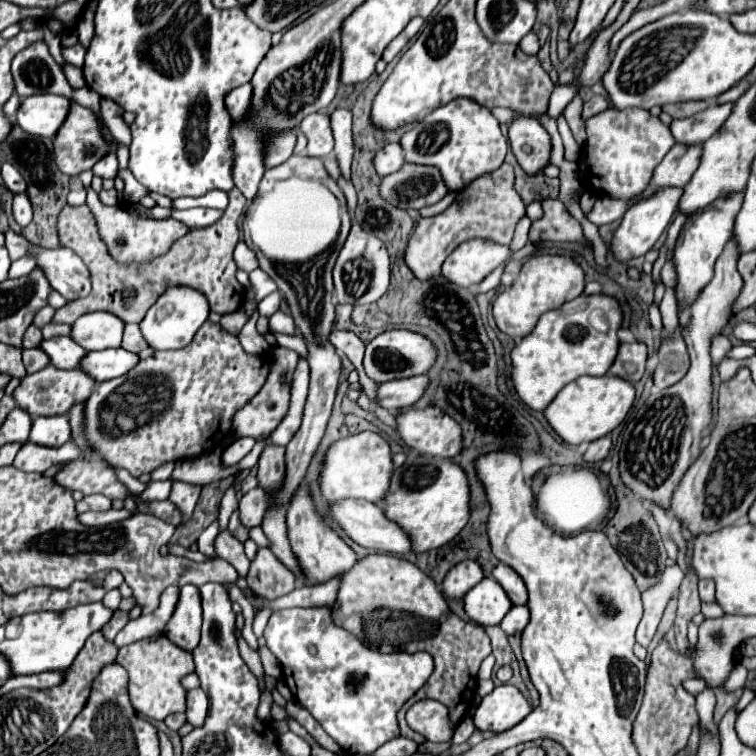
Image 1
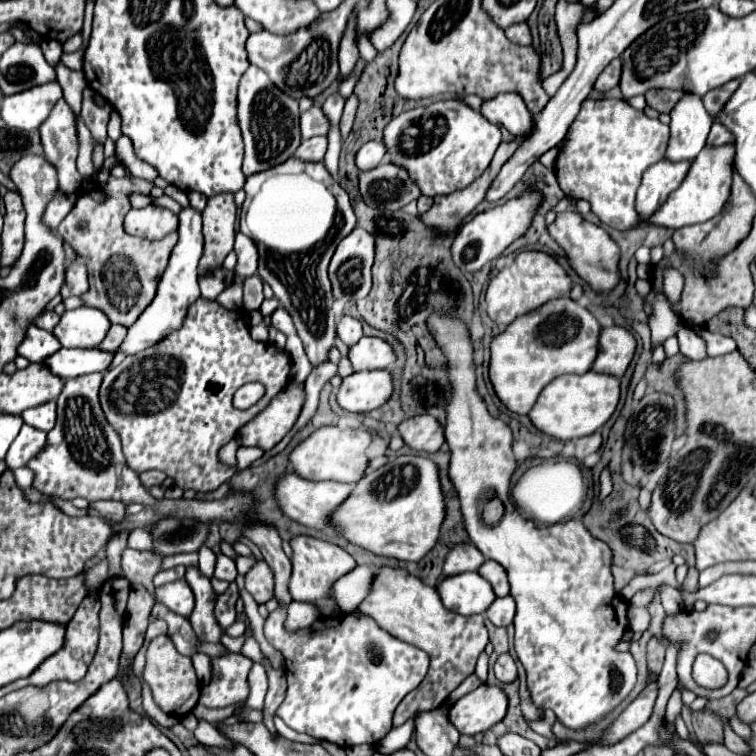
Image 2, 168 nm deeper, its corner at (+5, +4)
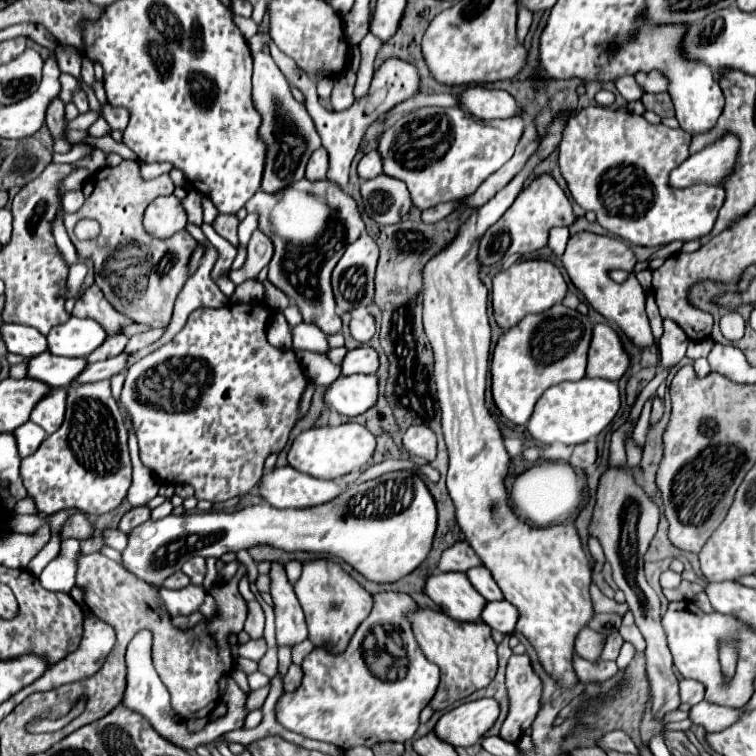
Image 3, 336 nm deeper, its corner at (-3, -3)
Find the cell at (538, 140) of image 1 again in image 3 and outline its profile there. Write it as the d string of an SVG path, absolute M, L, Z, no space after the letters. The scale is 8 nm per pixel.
M473 86L463 90L459 96L459 106L465 108L479 120L509 118L519 112L515 98L505 90L489 90L483 86Z

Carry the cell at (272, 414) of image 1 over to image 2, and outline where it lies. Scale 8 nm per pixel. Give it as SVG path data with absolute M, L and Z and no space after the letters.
M289 383L259 415L239 429L239 443L271 451L297 421L303 397L303 385Z

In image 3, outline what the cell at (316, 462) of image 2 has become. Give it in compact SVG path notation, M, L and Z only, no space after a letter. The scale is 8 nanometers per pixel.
M347 422L341 426L319 426L319 428L309 428L301 432L287 454L289 464L305 474L311 474L321 480L335 480L343 474L349 474L365 464L371 462L371 456L375 452L375 436L363 426L355 422Z

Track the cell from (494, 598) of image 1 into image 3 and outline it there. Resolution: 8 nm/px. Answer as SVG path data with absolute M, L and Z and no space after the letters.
M435 572L425 580L423 592L453 620L475 622L485 606L485 600L469 584L463 572Z

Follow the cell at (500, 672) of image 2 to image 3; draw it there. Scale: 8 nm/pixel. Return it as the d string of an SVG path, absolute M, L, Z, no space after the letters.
M527 654L511 656L507 664L507 696L509 714L499 730L499 736L507 742L517 742L523 732L533 724L541 710L543 682L535 674Z

